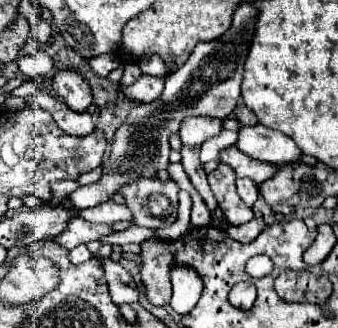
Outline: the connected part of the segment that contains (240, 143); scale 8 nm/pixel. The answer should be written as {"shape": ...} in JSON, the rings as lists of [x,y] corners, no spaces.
{"shape":[[[262,124],[240,128],[242,130],[238,130],[238,140],[234,146],[254,160],[280,166],[296,162],[302,156],[300,148],[296,148],[296,144],[288,136],[276,130],[270,130]]]}

